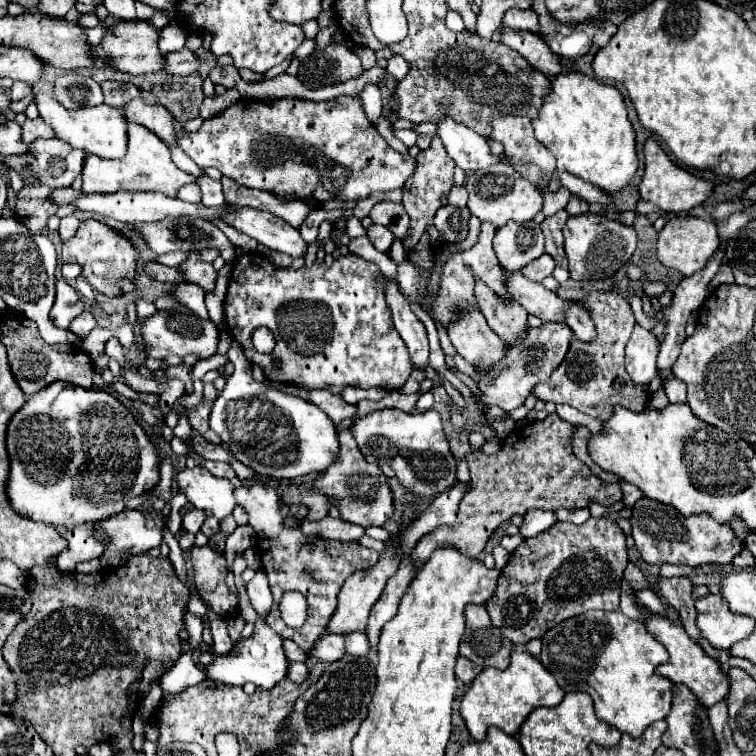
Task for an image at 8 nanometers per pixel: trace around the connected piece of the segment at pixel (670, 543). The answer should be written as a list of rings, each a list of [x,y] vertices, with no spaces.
[[[641,498],[633,506],[633,538],[635,546],[641,554],[641,558],[647,564],[677,564],[677,566],[701,566],[709,562],[721,562],[729,564],[735,554],[743,548],[743,544],[735,538],[733,530],[725,524],[713,522],[713,518],[701,514],[701,516],[683,516],[673,510],[673,506],[665,506],[661,502]]]

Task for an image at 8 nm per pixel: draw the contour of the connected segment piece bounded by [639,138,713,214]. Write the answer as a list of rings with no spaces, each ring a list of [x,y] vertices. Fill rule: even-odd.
[[[653,138],[645,142],[645,174],[639,184],[639,194],[643,200],[653,202],[663,212],[679,214],[679,212],[689,212],[691,208],[703,204],[711,196],[711,192],[713,192],[713,184],[709,180],[697,178],[687,170],[679,168],[675,162],[671,162],[671,158],[667,158],[667,154]]]

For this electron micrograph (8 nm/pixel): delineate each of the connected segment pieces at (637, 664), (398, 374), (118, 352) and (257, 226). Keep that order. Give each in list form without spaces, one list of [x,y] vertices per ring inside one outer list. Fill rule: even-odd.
[[[589,610],[577,618],[569,618],[553,626],[541,642],[541,664],[553,674],[557,684],[567,694],[589,694],[601,722],[623,734],[639,738],[651,722],[669,714],[673,684],[657,674],[657,666],[665,664],[669,654],[661,642],[645,630],[643,622],[635,622],[621,612]]]
[[[259,252],[243,254],[233,264],[233,280],[227,288],[225,298],[225,320],[231,336],[243,346],[251,364],[263,368],[265,376],[275,382],[293,384],[297,388],[311,390],[329,390],[331,394],[341,394],[347,386],[353,388],[385,388],[399,390],[409,378],[409,352],[397,330],[393,328],[393,320],[389,314],[389,306],[385,302],[381,284],[377,278],[381,276],[379,268],[359,256],[343,256],[335,260],[329,268],[325,264],[313,264],[311,268],[291,270],[277,268],[271,260]],[[265,326],[275,336],[275,348],[271,354],[259,354],[249,348],[251,336],[255,328]],[[273,358],[281,362],[279,370],[273,370]]]
[[[109,338],[109,340],[105,342],[103,354],[105,354],[105,356],[109,356],[109,358],[113,358],[113,360],[117,360],[121,368],[125,368],[125,366],[127,366],[127,358],[125,358],[123,346],[119,344],[119,340],[117,340],[117,338]]]
[[[233,204],[223,220],[271,250],[285,252],[291,258],[303,258],[307,254],[307,242],[301,238],[299,230],[269,212]]]

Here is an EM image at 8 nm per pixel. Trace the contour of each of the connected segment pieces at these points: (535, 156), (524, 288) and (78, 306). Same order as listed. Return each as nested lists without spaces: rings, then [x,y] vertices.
[[[503,116],[493,120],[493,134],[489,140],[499,140],[505,146],[505,154],[517,156],[523,162],[535,162],[545,168],[547,174],[555,170],[555,158],[545,146],[533,136],[531,118],[525,116]]]
[[[521,272],[507,276],[507,288],[511,296],[533,316],[543,322],[565,322],[569,302],[547,290],[543,284],[527,280]]]
[[[63,278],[57,280],[57,298],[55,298],[55,304],[51,310],[53,324],[57,328],[69,328],[73,318],[77,314],[81,314],[83,308],[85,308],[85,304],[81,300],[81,294],[71,284],[67,284]]]

